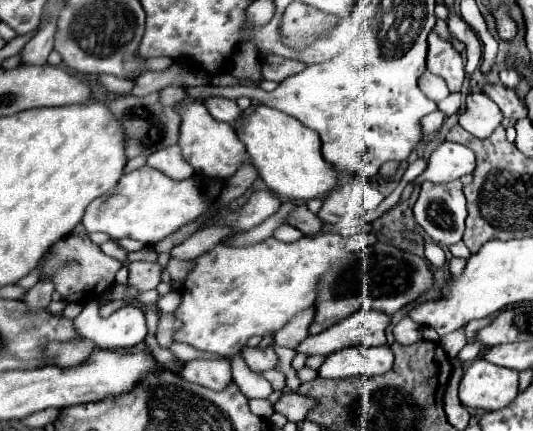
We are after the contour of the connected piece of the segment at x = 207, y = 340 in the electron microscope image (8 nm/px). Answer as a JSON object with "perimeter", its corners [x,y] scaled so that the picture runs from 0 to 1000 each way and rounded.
{"perimeter":[[[627,538],[567,548],[552,566],[533,566],[518,552],[454,575],[409,561],[360,603],[364,617],[349,640],[341,701],[326,724],[326,738],[341,752],[326,775],[326,794],[443,826],[465,784],[518,775],[552,724],[589,705],[593,664],[619,617],[638,603],[642,571],[645,552]]]}

